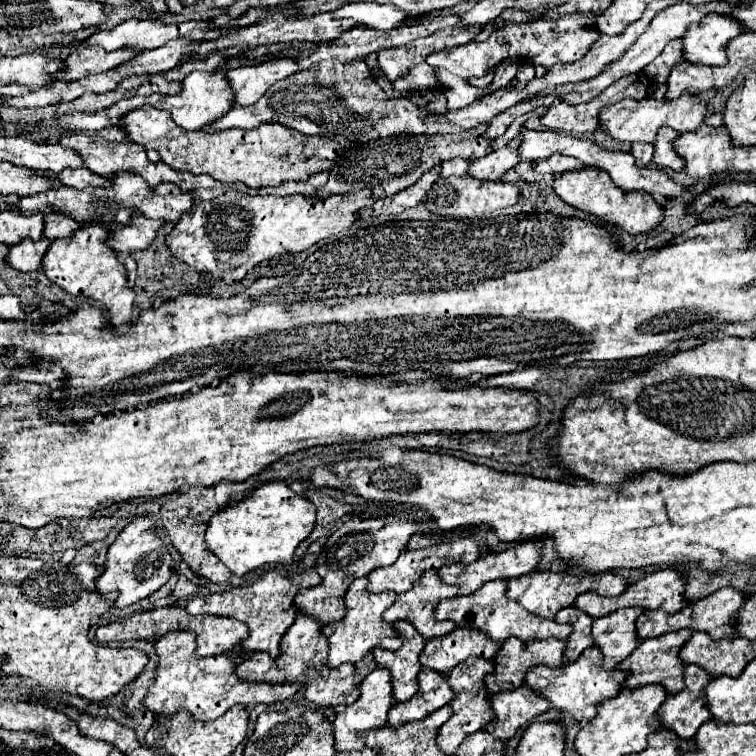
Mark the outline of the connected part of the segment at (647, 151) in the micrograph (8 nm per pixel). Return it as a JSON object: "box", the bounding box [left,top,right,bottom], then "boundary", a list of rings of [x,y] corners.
{"box":[631,143,653,167],"boundary":[[[635,143],[631,149],[635,161],[639,167],[647,167],[651,165],[651,157],[653,157],[653,145],[643,145],[643,143]]]}

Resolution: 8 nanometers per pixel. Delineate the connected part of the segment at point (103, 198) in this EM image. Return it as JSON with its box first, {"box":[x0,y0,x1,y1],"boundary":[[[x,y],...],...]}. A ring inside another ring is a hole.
{"box":[5,173,193,225],"boundary":[[[117,173],[113,179],[111,189],[49,189],[45,193],[37,193],[31,197],[19,197],[9,195],[5,197],[9,205],[19,207],[23,213],[49,213],[51,209],[57,209],[69,217],[73,217],[79,223],[93,221],[93,223],[119,223],[127,225],[133,213],[143,213],[151,219],[165,219],[165,221],[179,221],[179,217],[193,207],[191,193],[183,193],[177,185],[157,185],[155,191],[147,189],[147,183],[141,177],[135,177],[133,173]]]}

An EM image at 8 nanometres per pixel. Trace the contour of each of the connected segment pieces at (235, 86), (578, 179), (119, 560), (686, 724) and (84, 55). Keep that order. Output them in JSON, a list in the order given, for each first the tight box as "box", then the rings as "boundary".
[{"box":[225,57,297,107],"boundary":[[[277,57],[259,65],[247,65],[225,71],[225,79],[235,95],[233,107],[257,103],[257,99],[279,79],[293,75],[297,69],[291,59]]]},{"box":[555,169,664,237],"boundary":[[[581,169],[581,171],[571,171],[571,173],[561,173],[555,177],[555,191],[557,195],[567,201],[571,207],[577,207],[585,213],[591,213],[599,217],[603,223],[611,223],[631,237],[637,235],[647,235],[651,229],[655,229],[664,218],[664,209],[651,195],[647,193],[623,193],[619,187],[603,173],[601,169]]]},{"box":[95,517,173,607],"boundary":[[[137,517],[133,519],[113,541],[113,545],[107,549],[107,561],[103,573],[95,579],[95,589],[99,593],[119,593],[115,599],[115,607],[129,607],[137,603],[143,597],[149,597],[155,593],[163,583],[167,583],[171,575],[173,559],[169,555],[169,549],[163,545],[163,541],[153,531],[155,523],[149,517]]]},{"box":[655,665,711,739],"boundary":[[[697,665],[685,667],[685,689],[669,695],[655,713],[663,729],[673,731],[681,739],[691,739],[703,721],[709,721],[707,701],[703,701],[703,687],[711,677]]]},{"box":[55,49,137,81],"boundary":[[[81,49],[79,53],[71,53],[65,59],[63,69],[55,75],[59,81],[77,81],[91,73],[101,73],[107,69],[113,69],[121,63],[127,63],[137,53],[133,49],[119,49],[113,53],[107,53],[105,49]]]}]

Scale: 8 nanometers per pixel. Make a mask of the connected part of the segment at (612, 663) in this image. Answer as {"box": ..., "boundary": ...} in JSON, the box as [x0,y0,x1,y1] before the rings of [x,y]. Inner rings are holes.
{"box":[593,607,643,669],"boundary":[[[639,607],[613,611],[611,615],[593,621],[593,643],[603,653],[603,667],[615,669],[639,645],[635,637],[635,619],[643,613]]]}

